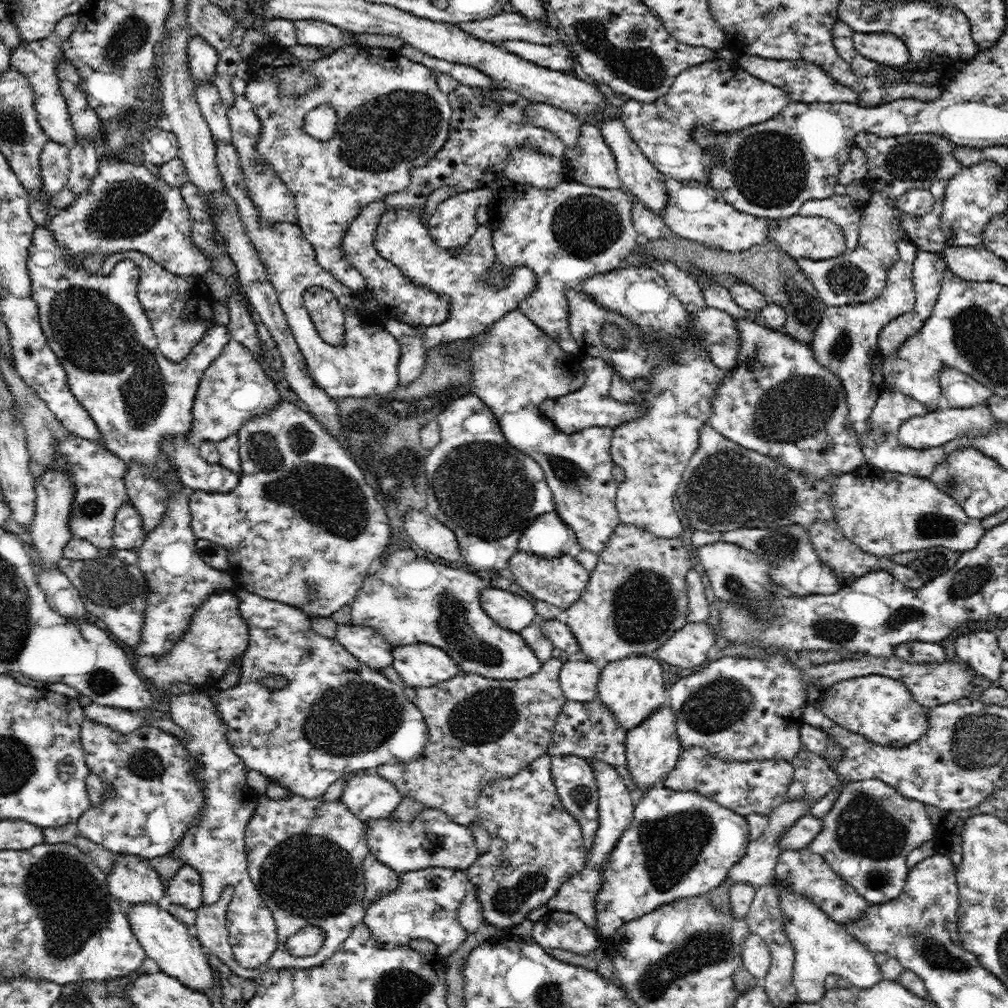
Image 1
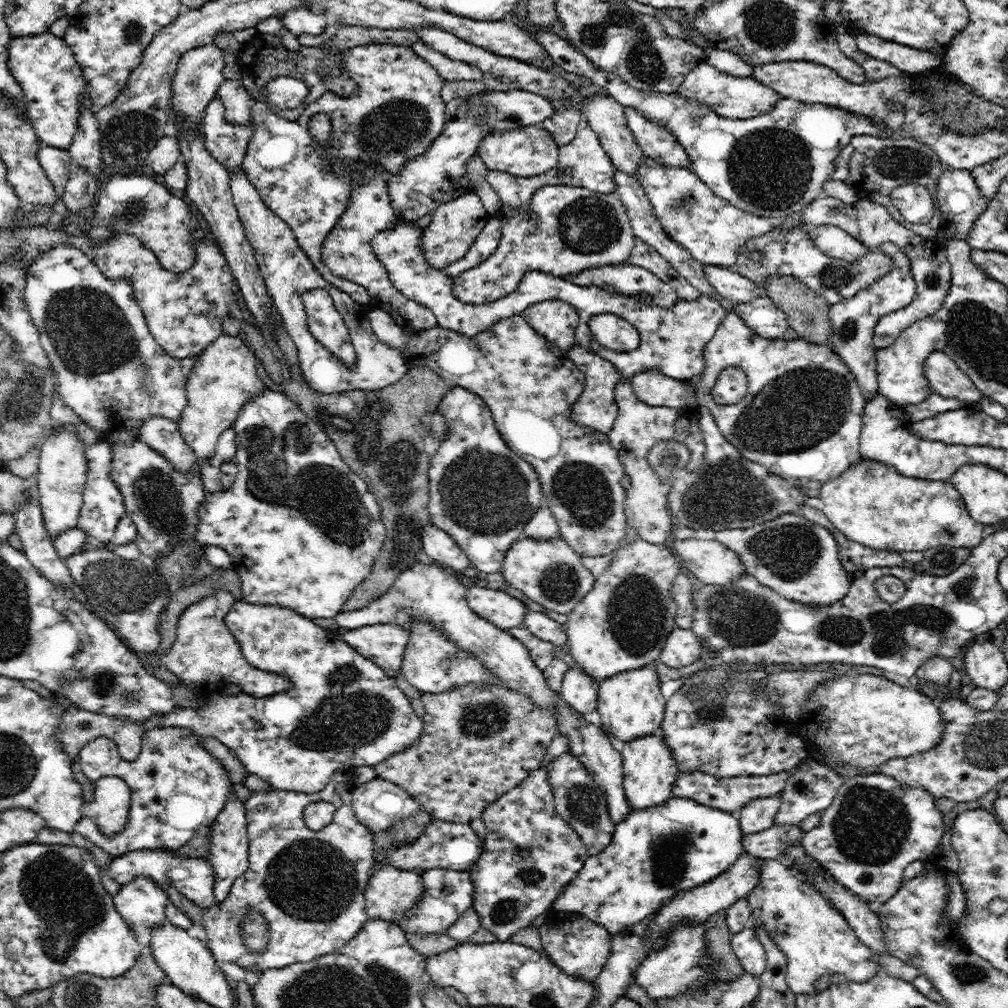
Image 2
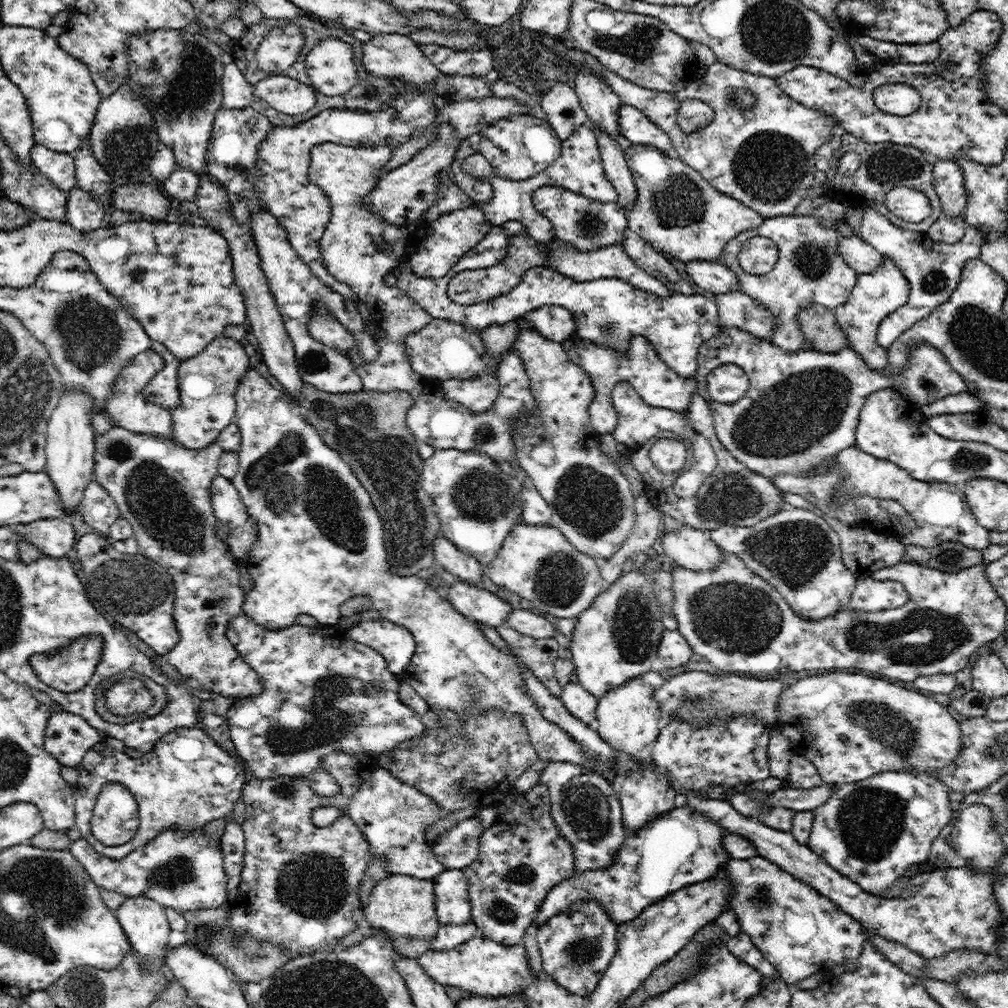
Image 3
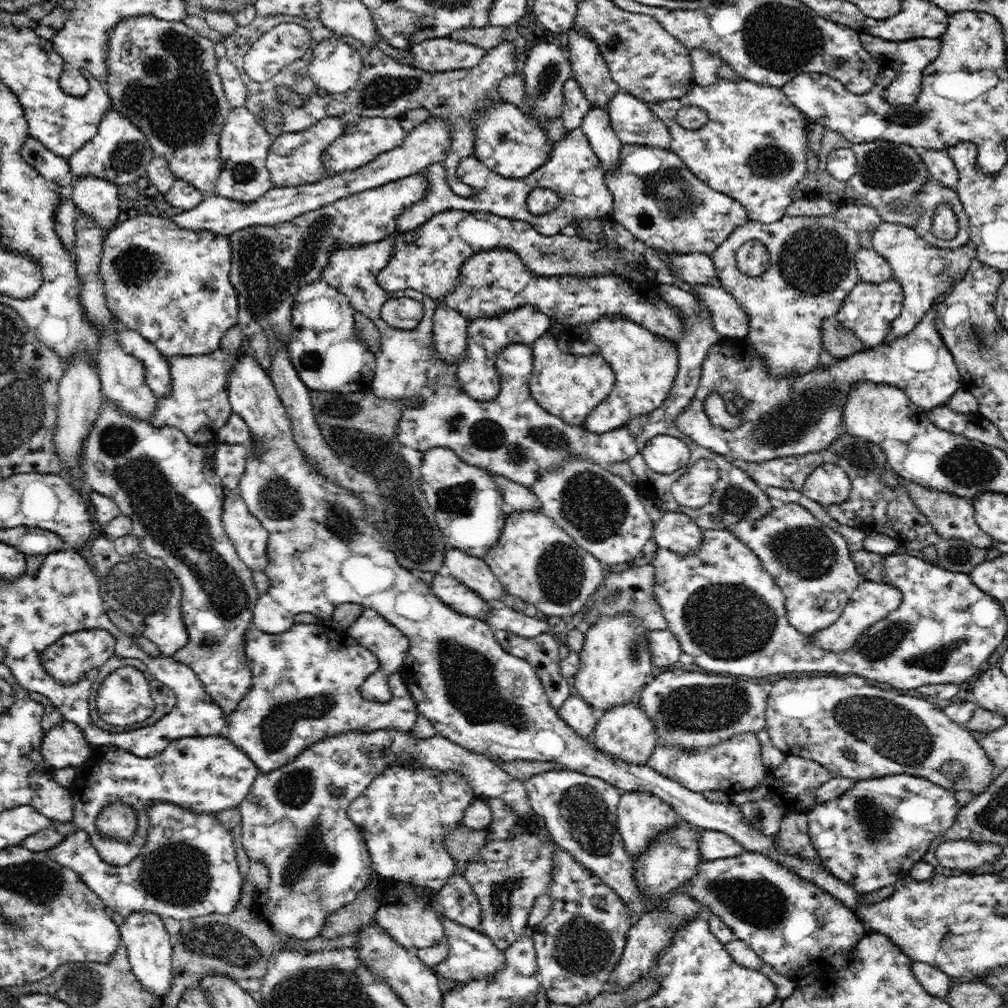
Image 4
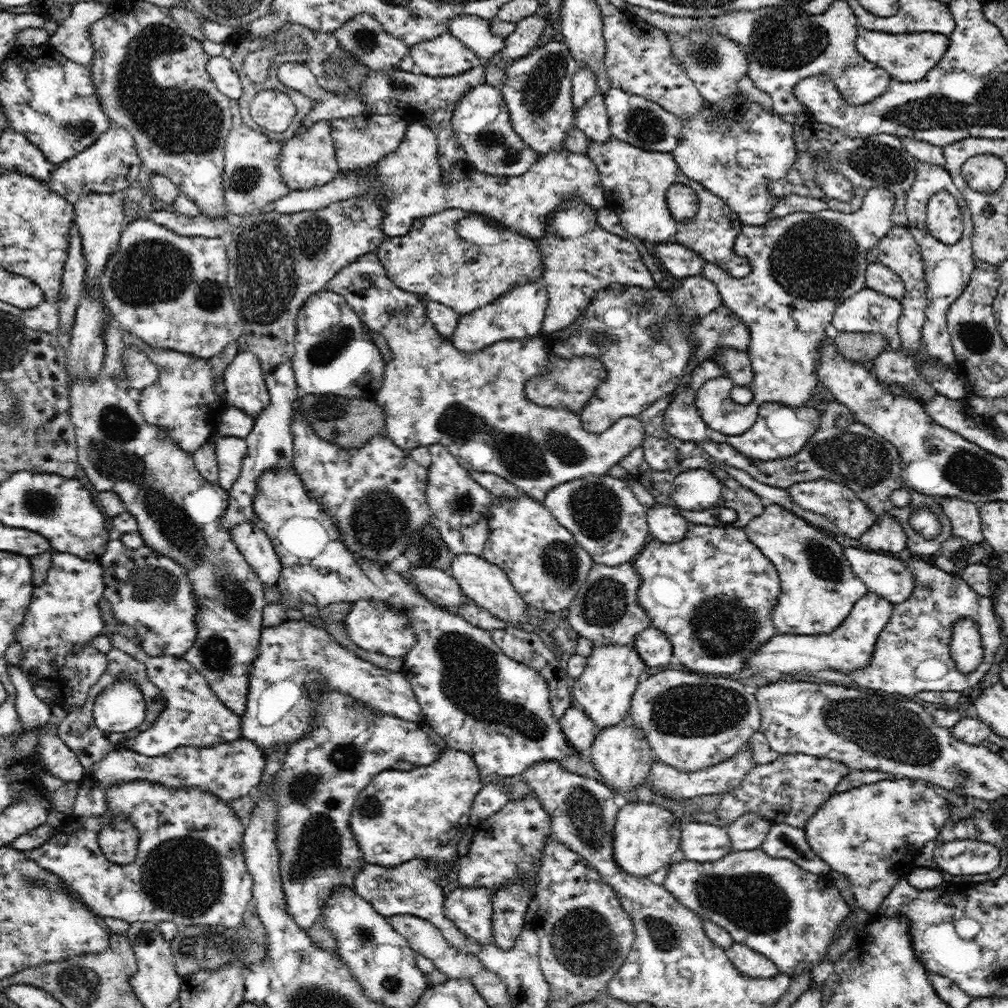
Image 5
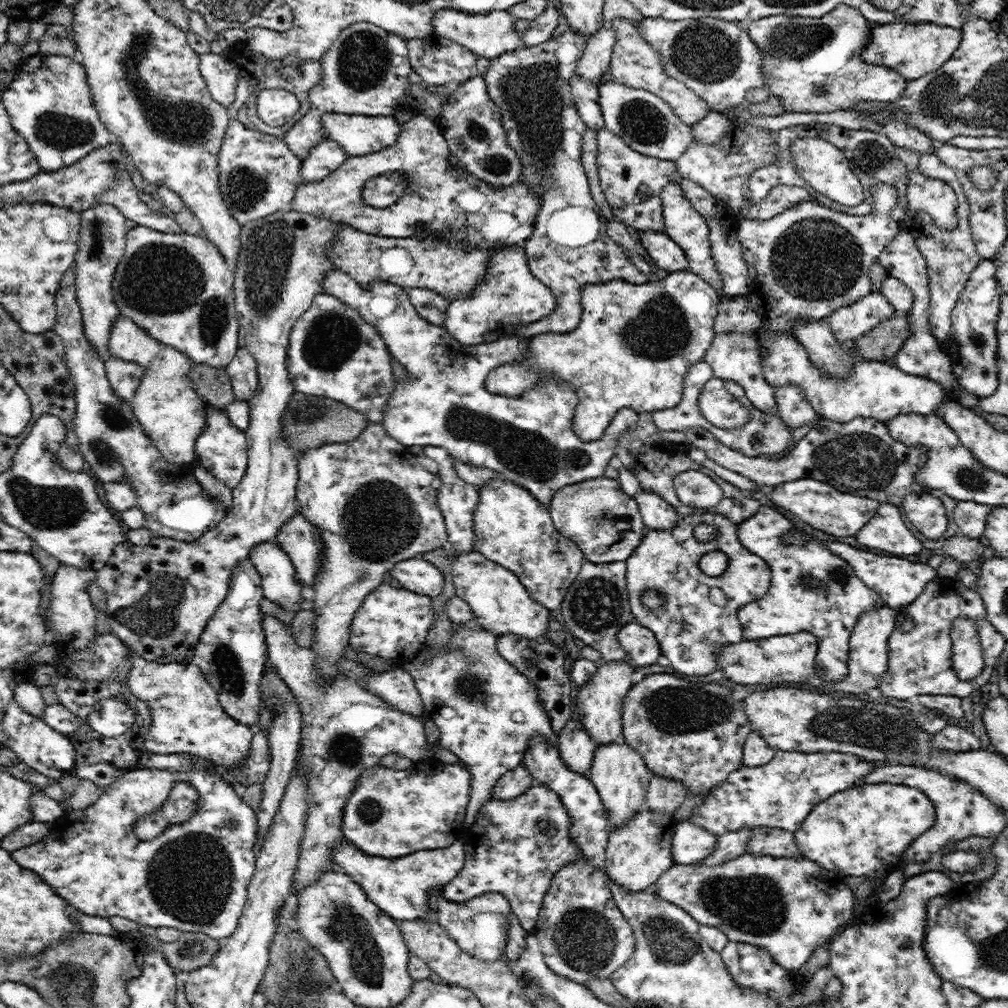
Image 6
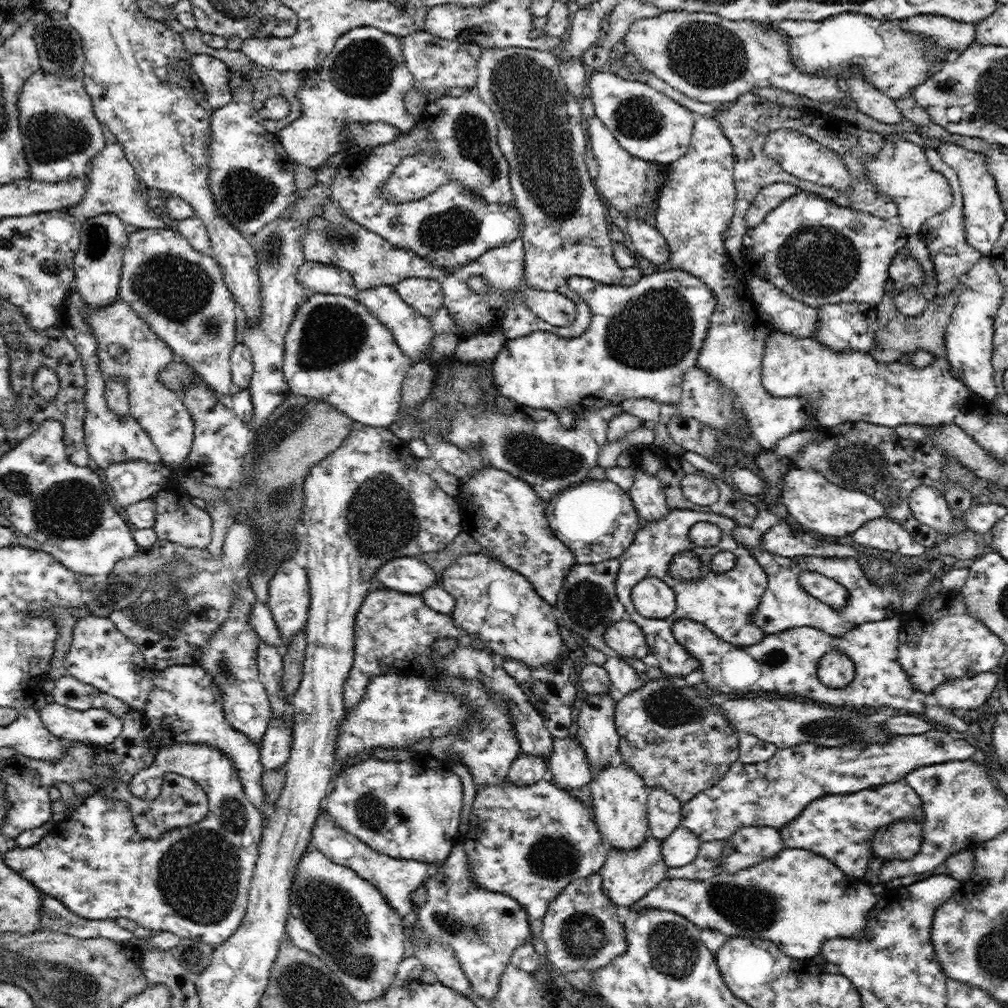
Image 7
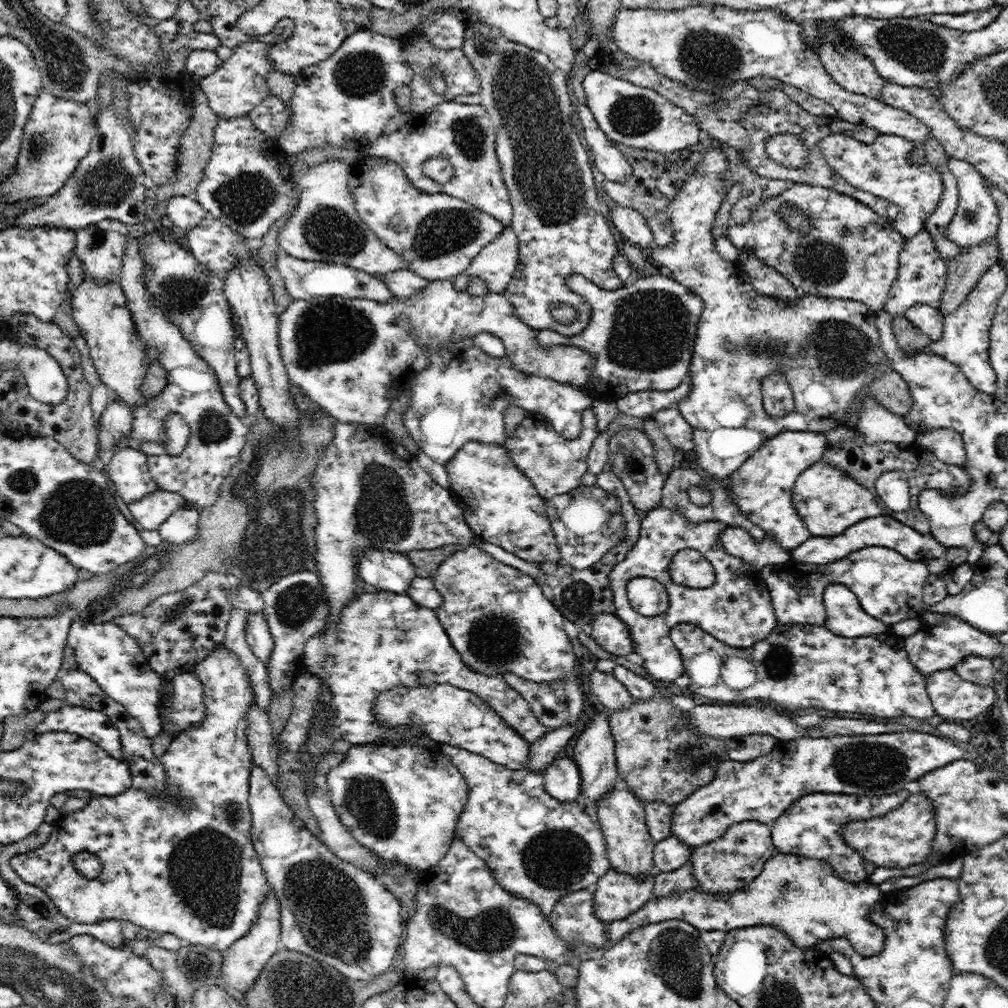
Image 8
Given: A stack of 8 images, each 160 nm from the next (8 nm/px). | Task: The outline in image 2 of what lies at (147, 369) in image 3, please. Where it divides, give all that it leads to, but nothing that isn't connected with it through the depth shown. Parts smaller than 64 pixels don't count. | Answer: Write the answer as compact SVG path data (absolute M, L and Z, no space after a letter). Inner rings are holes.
M164 417L145 420L139 428L139 440L160 452L180 473L188 474L198 462L192 448L183 439L179 424Z

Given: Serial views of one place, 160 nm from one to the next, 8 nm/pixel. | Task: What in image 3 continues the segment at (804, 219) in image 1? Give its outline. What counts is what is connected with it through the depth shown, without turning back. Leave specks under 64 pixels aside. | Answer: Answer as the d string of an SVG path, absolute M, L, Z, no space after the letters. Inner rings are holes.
M860 236L844 237L837 243L837 252L850 269L860 274L872 273L879 268L883 257Z

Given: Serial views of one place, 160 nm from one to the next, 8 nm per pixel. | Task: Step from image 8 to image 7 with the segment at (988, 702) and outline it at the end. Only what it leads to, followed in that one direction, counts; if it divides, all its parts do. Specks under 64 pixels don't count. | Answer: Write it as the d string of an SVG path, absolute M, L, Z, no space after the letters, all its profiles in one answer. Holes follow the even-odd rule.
M995 670L977 674L972 678L962 677L942 683L932 692L933 700L949 708L950 711L962 708L972 711L982 706L997 686L997 673Z

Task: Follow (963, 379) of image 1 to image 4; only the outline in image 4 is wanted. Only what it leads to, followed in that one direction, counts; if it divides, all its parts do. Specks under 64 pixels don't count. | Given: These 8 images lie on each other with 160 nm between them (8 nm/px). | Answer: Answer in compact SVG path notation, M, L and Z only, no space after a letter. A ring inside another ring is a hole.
M946 294L934 302L931 310L906 336L888 345L854 352L832 366L820 365L802 377L774 377L746 337L721 337L718 344L708 348L695 397L675 420L678 430L696 444L726 456L734 466L744 468L746 463L764 463L824 450L844 431L843 408L853 384L860 381L897 386L916 406L927 411L946 405L962 384L954 357L942 342L938 327L934 326L934 317ZM711 392L738 400L739 404L750 400L749 407L738 414L742 417L740 426L726 430L711 424L704 410L704 401Z

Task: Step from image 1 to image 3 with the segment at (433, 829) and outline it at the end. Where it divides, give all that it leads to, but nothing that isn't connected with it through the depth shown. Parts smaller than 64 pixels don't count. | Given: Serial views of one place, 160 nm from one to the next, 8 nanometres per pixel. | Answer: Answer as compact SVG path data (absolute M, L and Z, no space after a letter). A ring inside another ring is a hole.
M476 814L464 819L432 842L432 855L445 868L464 870L476 860L479 854L479 840L484 831L484 825Z

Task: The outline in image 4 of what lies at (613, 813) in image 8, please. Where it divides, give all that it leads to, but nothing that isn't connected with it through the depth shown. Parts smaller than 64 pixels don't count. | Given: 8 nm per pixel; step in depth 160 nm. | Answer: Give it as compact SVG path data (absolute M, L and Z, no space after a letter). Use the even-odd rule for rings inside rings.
M640 692L636 698L624 704L614 704L612 708L598 714L598 722L591 739L596 748L604 753L625 760L630 764L647 764L659 742L656 725L652 718L646 716L639 704Z

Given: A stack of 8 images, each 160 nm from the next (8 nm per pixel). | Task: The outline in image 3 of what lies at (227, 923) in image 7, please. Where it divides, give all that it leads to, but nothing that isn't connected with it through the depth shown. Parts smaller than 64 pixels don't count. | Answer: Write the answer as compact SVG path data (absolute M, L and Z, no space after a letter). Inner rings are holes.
M166 829L143 848L122 859L100 855L85 839L73 840L69 852L88 871L99 888L119 892L126 897L147 896L164 908L177 911L215 909L229 903L224 856L218 841L212 842L202 829L182 831Z

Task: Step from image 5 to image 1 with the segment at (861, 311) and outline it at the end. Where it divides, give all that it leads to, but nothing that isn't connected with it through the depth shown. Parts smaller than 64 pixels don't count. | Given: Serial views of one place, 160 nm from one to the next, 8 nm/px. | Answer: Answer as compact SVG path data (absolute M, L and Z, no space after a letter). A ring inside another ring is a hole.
M900 240L899 260L889 269L884 292L868 304L828 307L814 330L810 344L812 353L816 361L840 378L842 387L846 389L850 414L865 414L868 417L878 396L885 390L882 373L885 356L878 346L878 335L891 320L914 309L913 266L918 252L919 249L911 241Z

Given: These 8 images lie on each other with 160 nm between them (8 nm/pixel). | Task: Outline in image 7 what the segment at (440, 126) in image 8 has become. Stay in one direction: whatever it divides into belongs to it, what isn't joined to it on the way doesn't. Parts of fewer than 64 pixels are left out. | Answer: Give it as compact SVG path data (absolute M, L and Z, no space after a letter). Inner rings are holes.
M476 87L464 88L464 90L459 97L446 94L435 101L427 102L426 108L420 112L417 119L419 126L423 126L431 132L432 138L436 141L439 155L436 157L436 155L414 153L405 156L382 186L382 192L380 193L382 193L384 199L394 201L394 203L420 200L434 192L446 180L457 180L468 190L471 190L473 194L477 194L486 204L512 204L513 192L509 179L510 167L507 158L497 143L499 130L495 116L488 104L478 96Z

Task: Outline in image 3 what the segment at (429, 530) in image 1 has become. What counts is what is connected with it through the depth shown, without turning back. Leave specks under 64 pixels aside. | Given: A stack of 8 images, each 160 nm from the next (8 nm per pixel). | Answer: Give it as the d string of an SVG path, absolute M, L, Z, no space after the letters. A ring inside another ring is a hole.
M442 535L436 538L433 551L434 560L438 560L454 576L472 585L480 582L484 572L476 556L458 550L453 542Z

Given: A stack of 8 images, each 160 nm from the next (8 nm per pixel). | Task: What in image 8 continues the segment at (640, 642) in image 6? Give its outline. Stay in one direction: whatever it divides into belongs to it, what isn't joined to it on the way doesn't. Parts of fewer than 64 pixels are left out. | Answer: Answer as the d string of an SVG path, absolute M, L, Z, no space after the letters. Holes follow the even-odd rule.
M598 613L591 622L591 629L591 637L607 652L616 656L635 652L630 631L615 613Z

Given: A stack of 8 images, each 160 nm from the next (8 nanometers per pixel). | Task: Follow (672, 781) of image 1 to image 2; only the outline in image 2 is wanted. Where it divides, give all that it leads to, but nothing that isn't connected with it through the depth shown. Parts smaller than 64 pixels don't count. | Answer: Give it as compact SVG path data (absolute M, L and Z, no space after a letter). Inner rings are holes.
M789 771L770 774L769 776L718 777L704 772L679 772L672 788L673 796L697 800L710 808L739 813L750 800L780 795L789 778Z

